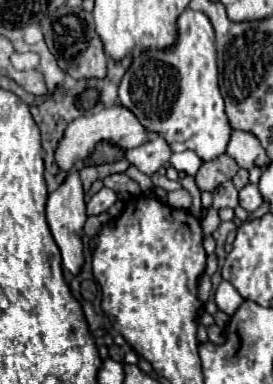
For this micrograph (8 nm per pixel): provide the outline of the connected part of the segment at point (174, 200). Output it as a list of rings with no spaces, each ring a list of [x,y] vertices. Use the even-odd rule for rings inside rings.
[[[185,189],[179,191],[171,191],[169,193],[169,205],[177,207],[177,209],[189,209],[191,207],[191,195]]]

